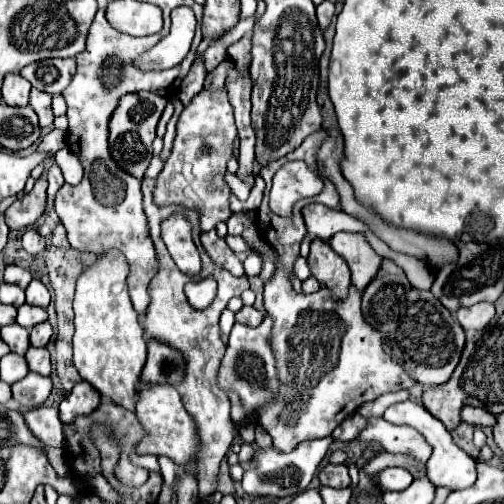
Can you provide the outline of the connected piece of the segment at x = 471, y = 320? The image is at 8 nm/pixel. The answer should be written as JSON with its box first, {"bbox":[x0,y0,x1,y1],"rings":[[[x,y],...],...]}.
{"bbox":[456,303,496,331],"rings":[[[476,303],[472,307],[462,307],[456,311],[458,323],[468,331],[468,329],[482,329],[486,327],[492,317],[496,315],[494,303]]]}

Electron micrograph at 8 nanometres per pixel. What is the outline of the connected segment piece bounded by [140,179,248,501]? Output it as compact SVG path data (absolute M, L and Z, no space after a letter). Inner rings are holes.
M142 179L142 193L144 193L144 213L148 217L148 229L150 229L150 237L156 249L156 259L158 259L158 273L154 275L154 279L148 285L148 293L150 293L150 305L146 309L144 315L140 315L140 323L146 331L148 337L166 343L168 347L176 349L186 363L184 369L184 379L178 385L178 393L182 395L186 409L190 411L190 415L194 415L194 421L198 423L198 433L202 435L202 441L206 443L206 451L202 451L202 455L198 455L198 489L200 489L200 499L204 501L208 495L212 495L216 491L216 475L218 475L218 467L220 461L224 459L228 447L234 443L236 433L238 433L238 425L230 419L230 399L224 395L224 391L218 391L216 385L216 373L218 373L218 363L224 355L224 343L220 339L220 313L224 311L224 307L228 305L228 301L232 297L242 295L242 291L248 289L248 277L234 277L230 271L226 271L224 267L216 267L216 263L212 263L212 259L208 257L208 253L202 247L200 241L200 225L199 214L196 209L188 209L182 205L166 205L166 207L158 207L154 203L152 191L154 191L156 179ZM172 213L184 213L192 225L192 234L194 243L197 246L202 263L202 273L198 277L190 277L186 273L182 273L176 263L172 261L162 237L160 237L160 221L166 219ZM206 277L214 277L218 283L218 295L214 299L214 303L210 305L210 313L198 313L190 307L186 295L184 295L184 287L190 281L202 281Z

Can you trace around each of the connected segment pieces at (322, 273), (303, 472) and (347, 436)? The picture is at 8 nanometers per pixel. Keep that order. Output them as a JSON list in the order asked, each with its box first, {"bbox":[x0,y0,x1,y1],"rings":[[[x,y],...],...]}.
[{"bbox":[308,239,350,297],"rings":[[[312,239],[308,265],[312,269],[312,275],[320,283],[326,283],[326,287],[334,291],[336,297],[346,297],[346,291],[350,287],[350,267],[330,247],[330,243],[322,239]]]},{"bbox":[242,437,332,499],"rings":[[[330,437],[324,439],[314,439],[300,443],[294,451],[284,453],[278,451],[274,445],[272,447],[256,447],[254,445],[254,455],[252,455],[252,467],[244,473],[242,479],[242,489],[246,495],[256,495],[256,497],[268,497],[268,499],[278,499],[286,495],[296,495],[308,487],[312,481],[320,461],[328,453],[328,445],[332,443]]]},{"bbox":[330,413,366,441],"rings":[[[354,413],[340,427],[336,427],[336,431],[332,431],[330,437],[334,441],[352,441],[354,435],[358,435],[358,431],[362,429],[362,425],[366,425],[364,417],[360,413]]]}]

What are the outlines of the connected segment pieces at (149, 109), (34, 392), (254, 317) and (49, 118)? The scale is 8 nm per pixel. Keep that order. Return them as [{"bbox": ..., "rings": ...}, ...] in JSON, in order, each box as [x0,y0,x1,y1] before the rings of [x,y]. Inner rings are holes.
[{"bbox":[110,93,166,179],"rings":[[[130,93],[130,95],[124,95],[110,119],[110,151],[112,151],[112,157],[116,159],[116,163],[132,173],[134,177],[142,179],[148,163],[150,163],[150,157],[152,157],[152,141],[156,137],[156,125],[158,125],[158,119],[166,107],[166,99],[156,95],[156,93]]]},{"bbox":[12,373,52,409],"rings":[[[28,373],[22,381],[12,385],[14,399],[26,409],[34,409],[42,405],[48,399],[50,391],[52,391],[52,379],[42,377],[38,373]]]},{"bbox":[236,307,264,327],"rings":[[[242,307],[236,313],[236,321],[244,323],[244,325],[250,325],[250,327],[258,327],[262,323],[262,319],[264,319],[264,315],[260,311],[256,311],[254,307]]]},{"bbox":[30,89,54,127],"rings":[[[32,89],[30,91],[30,107],[38,113],[40,117],[40,127],[52,127],[54,123],[54,113],[52,113],[52,107],[50,107],[50,95],[46,95],[44,91],[38,91],[38,89]]]}]

